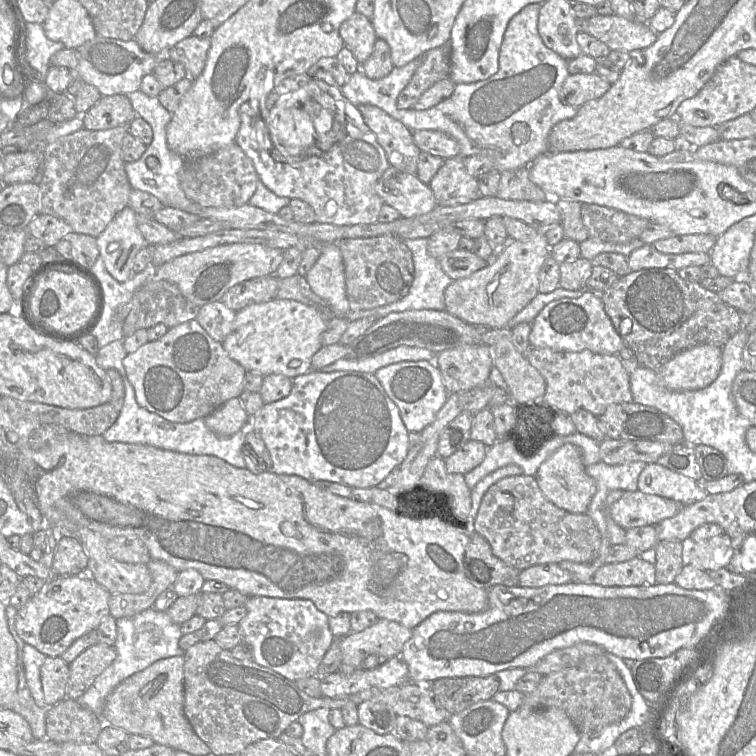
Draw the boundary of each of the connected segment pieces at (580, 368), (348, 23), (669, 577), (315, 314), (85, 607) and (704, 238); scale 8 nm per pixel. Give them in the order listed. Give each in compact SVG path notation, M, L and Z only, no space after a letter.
M532 347L525 357L546 381L544 403L558 410L558 413L571 415L579 409L585 409L599 417L611 404L633 401L630 374L617 355L597 354L589 350L568 352Z
M357 11L341 24L339 33L360 64L371 56L378 39L371 20Z
M676 540L658 541L654 548L656 583L673 583L686 563L686 548Z
M275 298L264 303L247 305L236 312L233 324L222 345L229 357L246 371L260 373L262 376L282 374L291 379L311 370L314 354L322 347L322 334L328 321L313 306L296 300Z
M89 574L51 577L28 602L17 610L15 627L19 637L37 650L51 657L60 657L80 636L91 630L97 630L105 616L110 614L109 599L111 593Z
M709 234L674 235L655 241L652 246L660 253L710 253L715 245L717 236Z

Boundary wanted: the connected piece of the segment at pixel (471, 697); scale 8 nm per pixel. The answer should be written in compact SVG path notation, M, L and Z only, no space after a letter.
M496 674L478 677L444 677L434 680L429 688L439 707L454 715L471 705L491 699L499 691Z

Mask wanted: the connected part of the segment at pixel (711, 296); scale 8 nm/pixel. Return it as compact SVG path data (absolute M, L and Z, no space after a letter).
M647 268L630 272L602 293L604 310L616 332L626 346L631 348L639 366L659 371L679 352L700 344L723 347L742 328L740 312L727 305L716 292L703 288L699 282L683 279L674 268Z

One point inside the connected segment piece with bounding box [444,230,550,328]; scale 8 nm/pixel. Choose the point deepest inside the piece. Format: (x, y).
(493, 296)

